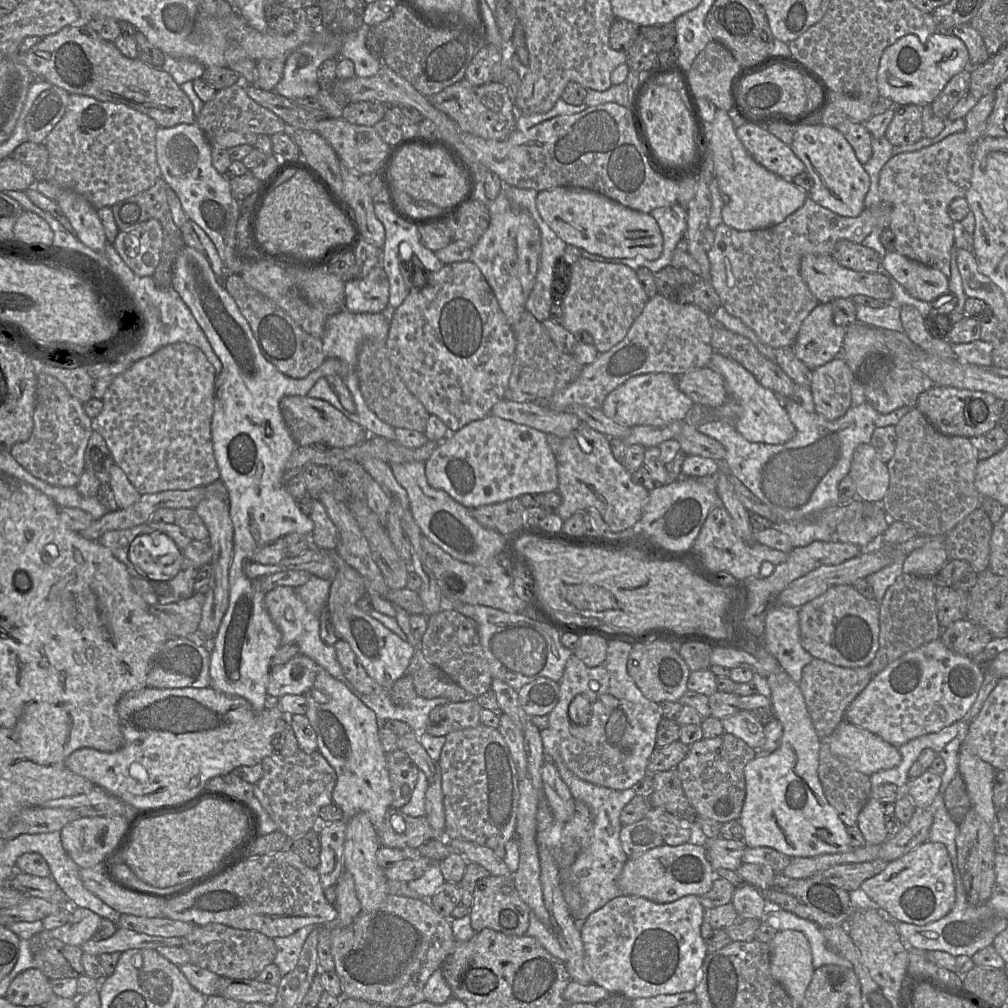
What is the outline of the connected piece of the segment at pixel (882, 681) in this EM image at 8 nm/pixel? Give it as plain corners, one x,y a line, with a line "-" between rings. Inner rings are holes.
938,638
905,653
874,675
848,706
844,720
898,748
919,736
937,733
963,720
977,698
983,679
984,671
973,662
971,657
952,652

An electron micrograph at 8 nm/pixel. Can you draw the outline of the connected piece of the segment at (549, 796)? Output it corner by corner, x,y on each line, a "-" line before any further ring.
546,759
541,768
543,796
558,822
567,822
575,811
576,801
562,780
556,765

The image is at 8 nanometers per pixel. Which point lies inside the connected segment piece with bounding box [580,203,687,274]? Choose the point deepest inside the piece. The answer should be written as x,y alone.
672,220

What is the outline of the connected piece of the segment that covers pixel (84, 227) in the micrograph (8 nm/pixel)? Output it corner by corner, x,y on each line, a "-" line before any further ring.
46,180
36,182
34,188
58,204
75,230
75,236
85,246
103,252
107,239
97,209
81,195

